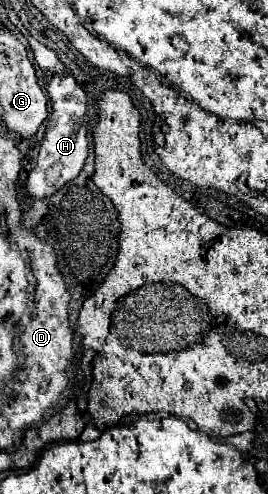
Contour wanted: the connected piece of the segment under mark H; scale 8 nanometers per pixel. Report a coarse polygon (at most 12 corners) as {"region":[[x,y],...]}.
{"region":[[28,39],[50,97],[28,195],[76,179],[88,155],[86,93]]}

